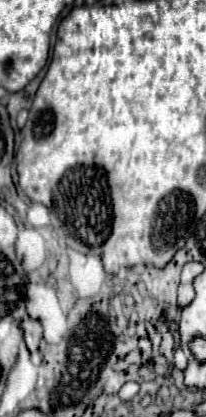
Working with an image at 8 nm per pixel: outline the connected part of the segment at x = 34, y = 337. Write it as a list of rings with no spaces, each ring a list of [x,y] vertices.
[[[25,315],[23,321],[21,321],[21,329],[23,329],[23,333],[25,333],[25,341],[27,341],[29,351],[37,351],[39,341],[41,341],[41,335],[43,335],[41,323],[35,321],[35,319],[31,319],[29,315]]]

